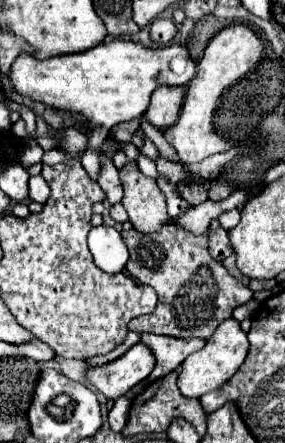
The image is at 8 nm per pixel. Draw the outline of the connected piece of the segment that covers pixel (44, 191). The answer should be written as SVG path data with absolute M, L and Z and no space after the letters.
M31 176L31 180L29 180L29 198L35 200L35 202L45 204L45 200L49 200L49 194L51 194L51 188L45 184L43 176Z

